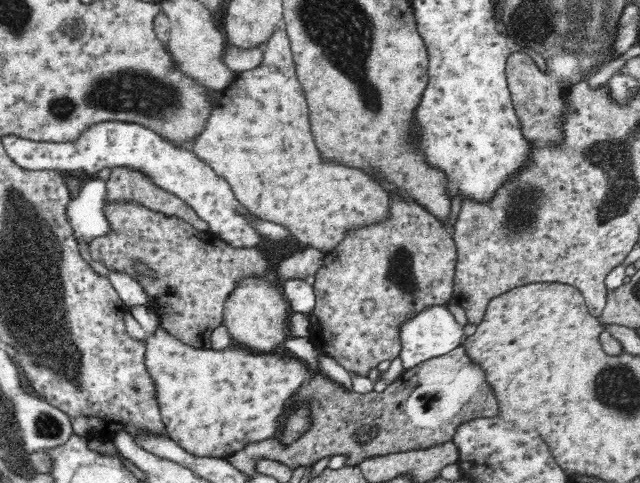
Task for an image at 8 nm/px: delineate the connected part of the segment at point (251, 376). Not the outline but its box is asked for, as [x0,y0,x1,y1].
[146,327,309,460]

